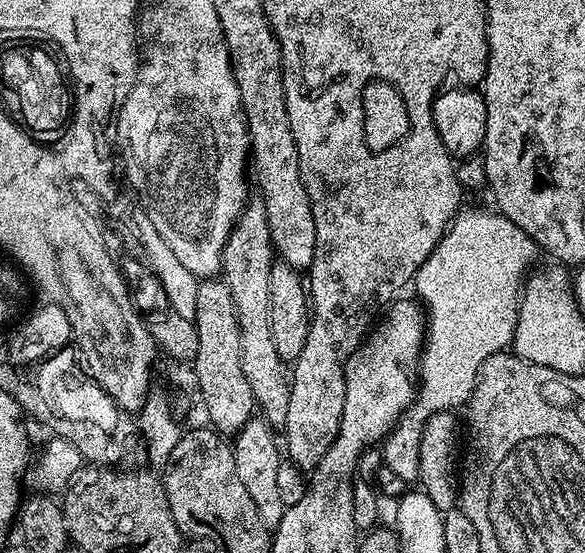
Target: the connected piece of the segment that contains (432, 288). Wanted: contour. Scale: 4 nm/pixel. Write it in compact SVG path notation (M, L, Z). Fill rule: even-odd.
M468 208L457 213L415 277L416 295L427 313L427 331L419 361L419 387L413 404L383 441L384 467L399 474L406 482L418 479L417 456L420 454L420 438L425 423L437 412L453 412L460 404L461 407L468 405L469 395L477 385L483 362L487 362L491 354L504 352L512 345L517 311L521 305L521 289L534 267L533 259L539 255L535 241L526 232L519 230L515 222L502 216L500 211Z

